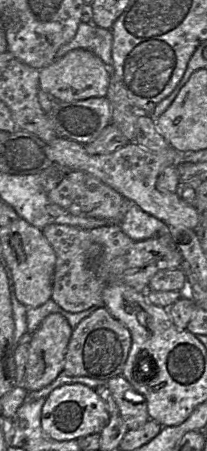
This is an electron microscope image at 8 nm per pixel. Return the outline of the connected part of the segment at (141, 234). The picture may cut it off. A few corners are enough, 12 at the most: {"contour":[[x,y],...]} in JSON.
{"contour":[[129,201],[121,230],[134,241],[168,235],[168,226]]}

